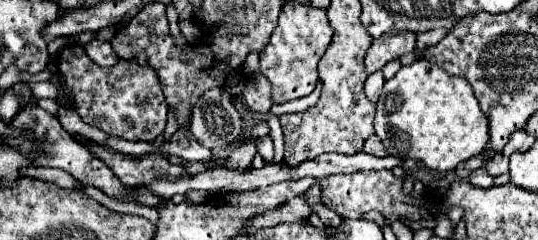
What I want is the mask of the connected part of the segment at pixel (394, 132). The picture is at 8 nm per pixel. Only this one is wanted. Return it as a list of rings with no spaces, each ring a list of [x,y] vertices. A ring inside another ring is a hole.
[[[415,60],[411,66],[403,66],[391,80],[385,82],[383,94],[377,100],[375,134],[381,138],[385,150],[391,156],[419,160],[437,172],[455,170],[457,164],[479,154],[489,140],[487,116],[481,112],[471,84],[467,84],[467,80],[461,76],[451,76],[439,66],[431,66],[427,60]]]

